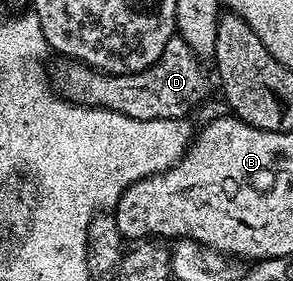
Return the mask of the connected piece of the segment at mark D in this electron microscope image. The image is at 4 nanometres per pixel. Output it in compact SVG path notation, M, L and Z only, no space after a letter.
M177 35L168 39L160 59L156 59L156 63L152 63L152 67L128 75L100 73L97 69L91 69L89 65L83 65L81 61L62 59L59 62L59 65L52 69L52 81L57 92L66 100L111 109L120 115L128 115L132 119L147 121L148 119L189 118L191 116L189 113L205 99L206 92L210 89L210 81L206 78L205 71L202 70L203 62L194 54L192 47L188 47L188 43L184 43L184 39Z

